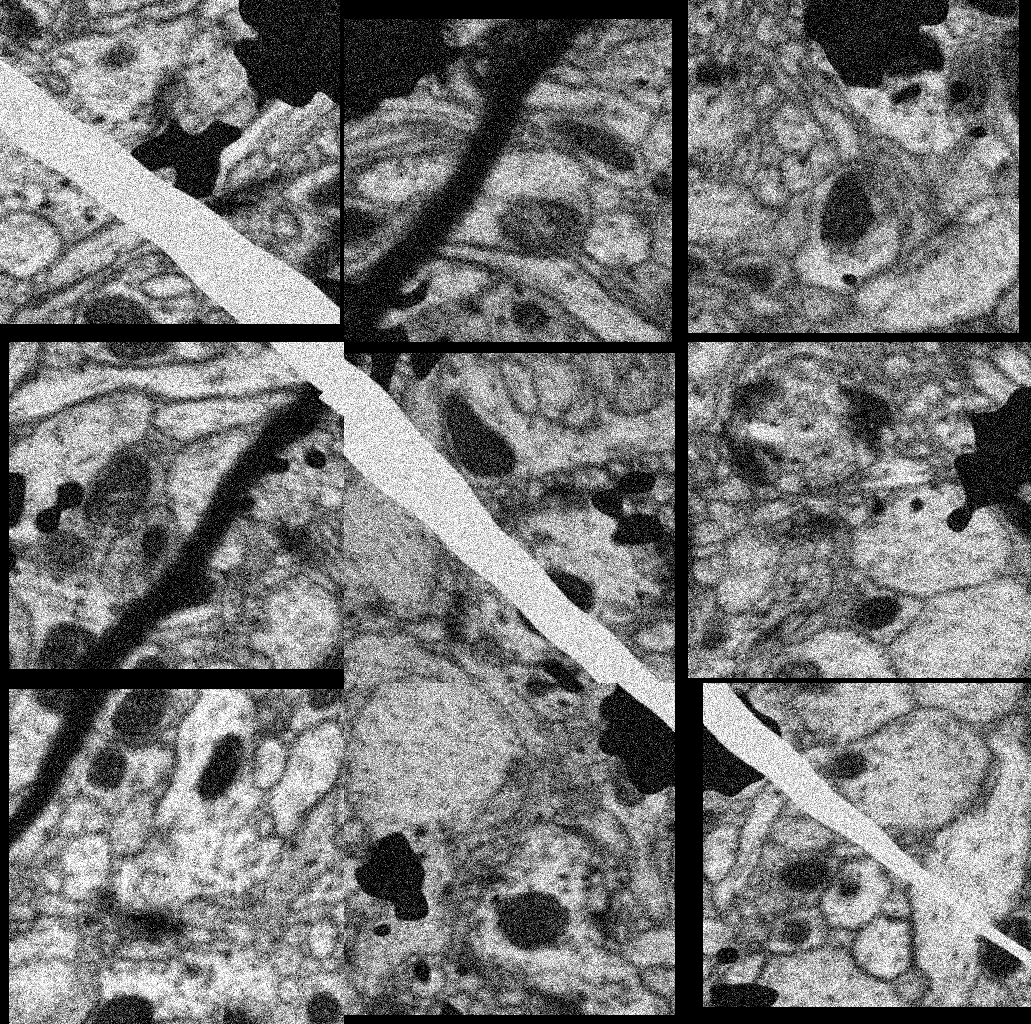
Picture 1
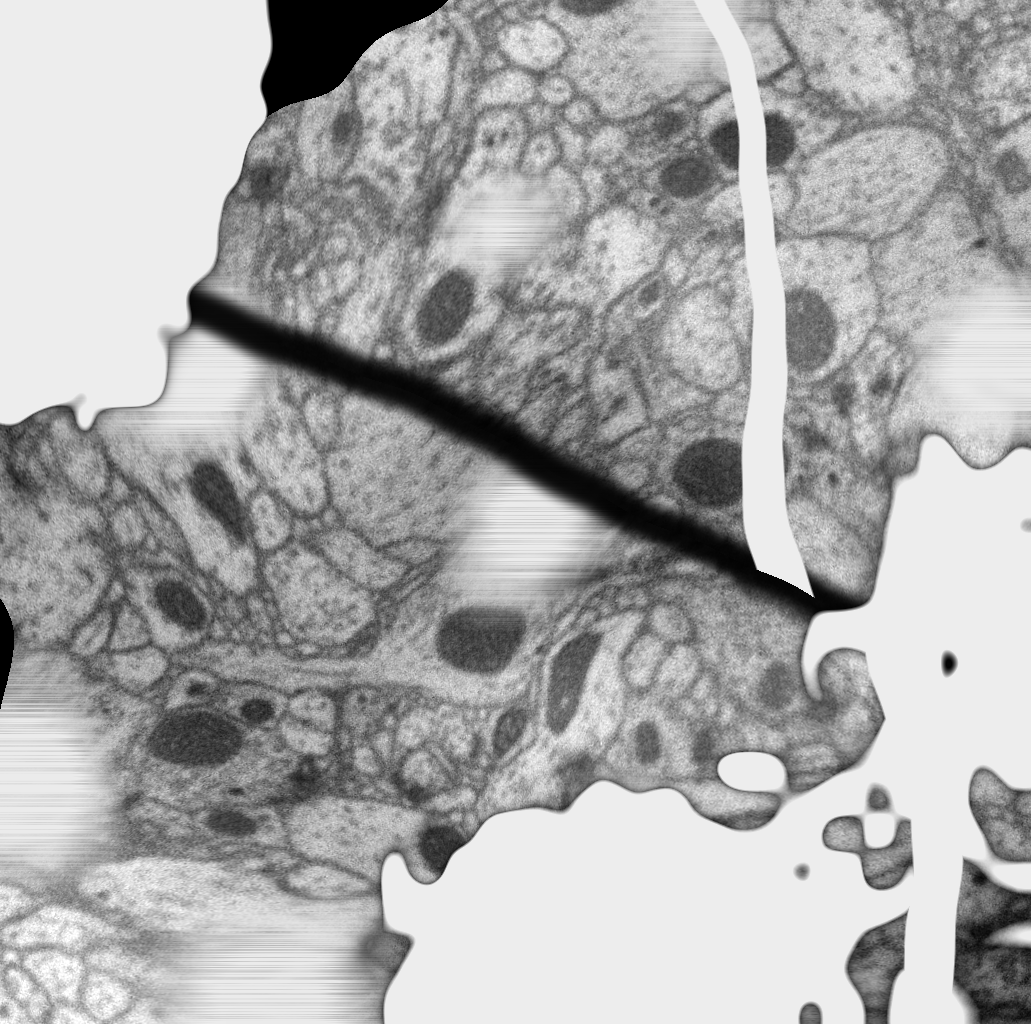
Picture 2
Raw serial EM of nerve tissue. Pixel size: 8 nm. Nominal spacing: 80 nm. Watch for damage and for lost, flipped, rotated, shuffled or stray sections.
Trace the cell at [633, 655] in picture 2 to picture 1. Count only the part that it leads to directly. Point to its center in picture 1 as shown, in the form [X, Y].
[520, 387]

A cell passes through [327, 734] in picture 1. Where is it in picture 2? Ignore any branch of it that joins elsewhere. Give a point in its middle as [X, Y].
[277, 445]

